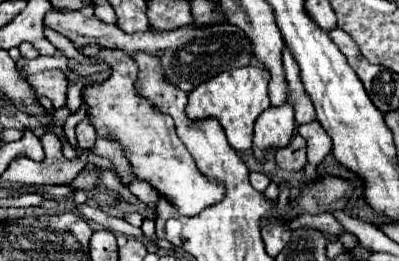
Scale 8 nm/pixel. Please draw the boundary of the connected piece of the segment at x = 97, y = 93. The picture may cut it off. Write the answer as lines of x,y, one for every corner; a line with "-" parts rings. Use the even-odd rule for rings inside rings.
121,49
103,51
97,55
97,59
103,59
113,69
107,81
89,87
83,93
83,99
87,101
87,107
89,107
87,111
89,119
97,135
105,139
115,139
117,143
121,143
135,175
139,179
149,181
163,197
175,203
175,207
181,213
195,215
195,213
201,213
207,205
217,203
223,197
223,185
219,185
219,181
209,181
207,177
199,173
185,145
179,141
171,117
167,119
167,115
159,113
155,105
151,105
151,101
137,95
135,61

